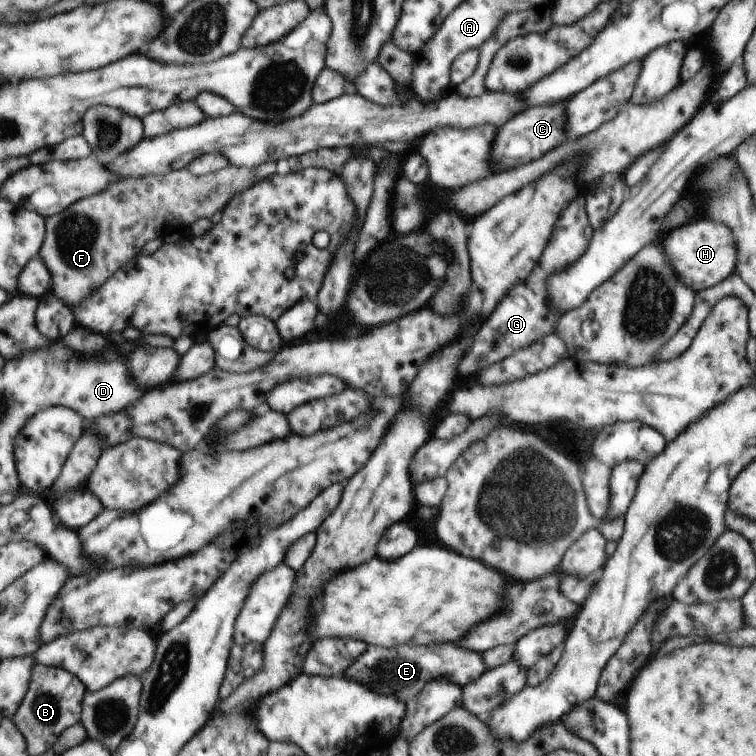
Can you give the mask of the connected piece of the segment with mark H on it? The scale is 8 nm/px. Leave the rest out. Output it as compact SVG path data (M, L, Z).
M704 219L684 224L666 234L662 248L681 281L695 292L721 284L738 268L738 240L733 230L720 221Z

